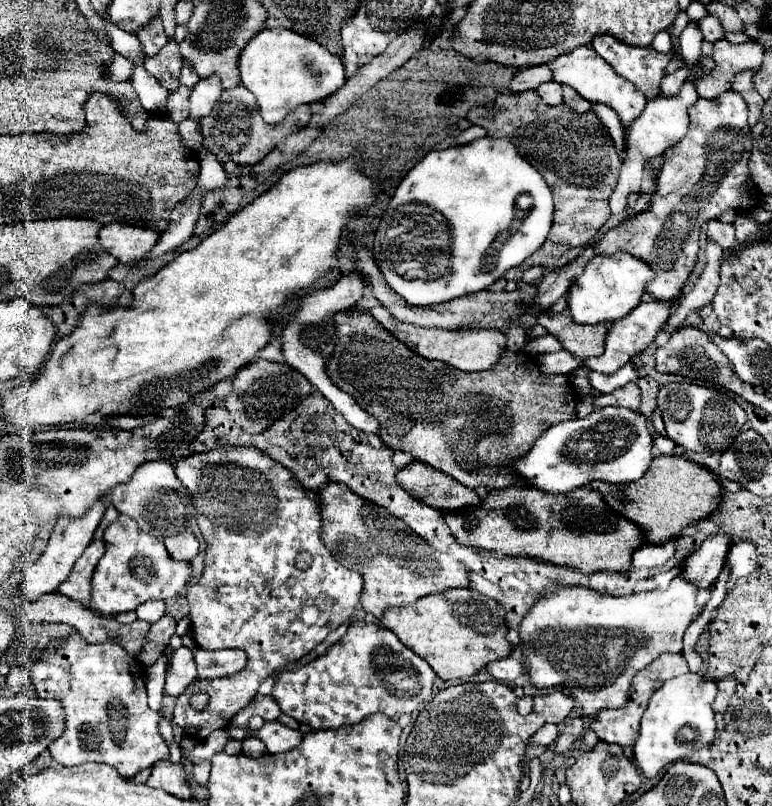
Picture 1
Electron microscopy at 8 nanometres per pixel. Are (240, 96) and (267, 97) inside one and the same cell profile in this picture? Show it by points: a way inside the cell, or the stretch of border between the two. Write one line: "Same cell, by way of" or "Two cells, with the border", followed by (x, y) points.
Two cells, with the border (240, 84), (255, 95), (261, 116), (270, 125), (281, 123), (300, 105), (311, 105)

